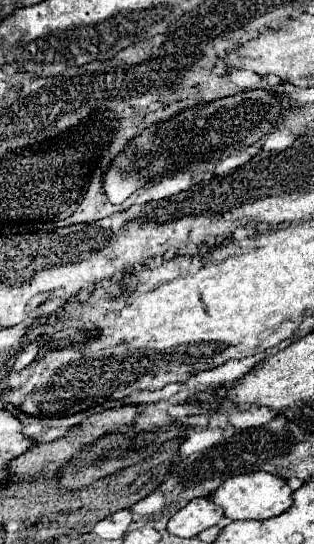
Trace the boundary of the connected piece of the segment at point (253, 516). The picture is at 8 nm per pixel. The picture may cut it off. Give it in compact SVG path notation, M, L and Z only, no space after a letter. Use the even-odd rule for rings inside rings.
M252 472L228 478L212 492L210 500L218 504L230 520L266 520L286 512L292 506L292 490L280 476L268 472Z

